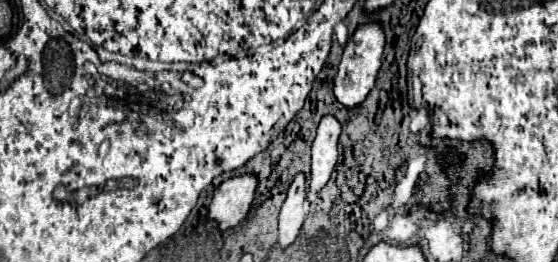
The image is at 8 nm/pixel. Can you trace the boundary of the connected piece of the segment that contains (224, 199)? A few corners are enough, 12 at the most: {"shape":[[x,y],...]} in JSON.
{"shape":[[252,174],[236,176],[214,192],[208,216],[220,230],[238,226],[256,192]]}

